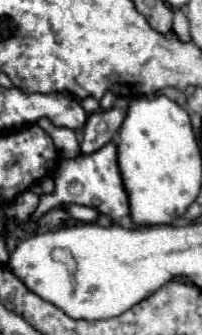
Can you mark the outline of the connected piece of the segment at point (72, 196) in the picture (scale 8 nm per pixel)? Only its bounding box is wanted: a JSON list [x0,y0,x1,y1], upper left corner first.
[30,142,130,222]

